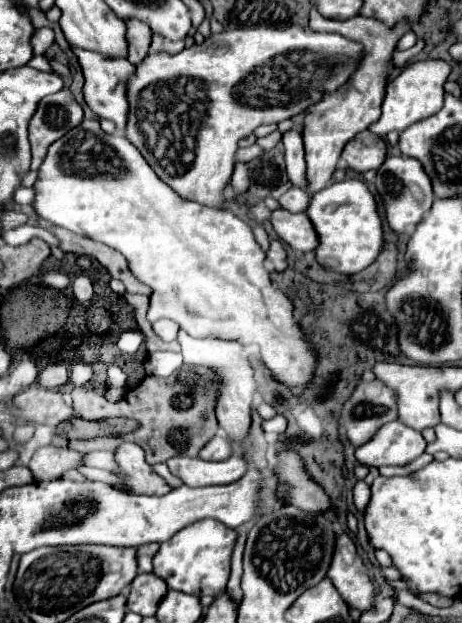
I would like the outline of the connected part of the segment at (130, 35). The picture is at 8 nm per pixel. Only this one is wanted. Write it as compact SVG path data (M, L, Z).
M124 20L126 24L126 42L128 42L128 60L132 64L138 64L142 56L148 54L150 40L152 40L152 30L142 24L140 20Z

